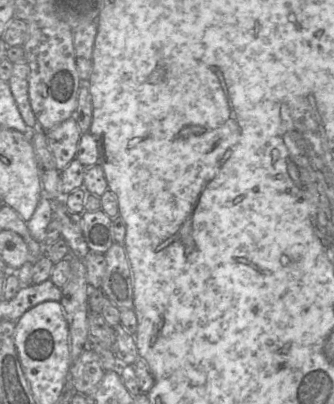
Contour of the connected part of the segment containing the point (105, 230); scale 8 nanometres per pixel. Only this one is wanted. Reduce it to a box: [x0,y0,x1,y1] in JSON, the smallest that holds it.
[81,209,114,254]

